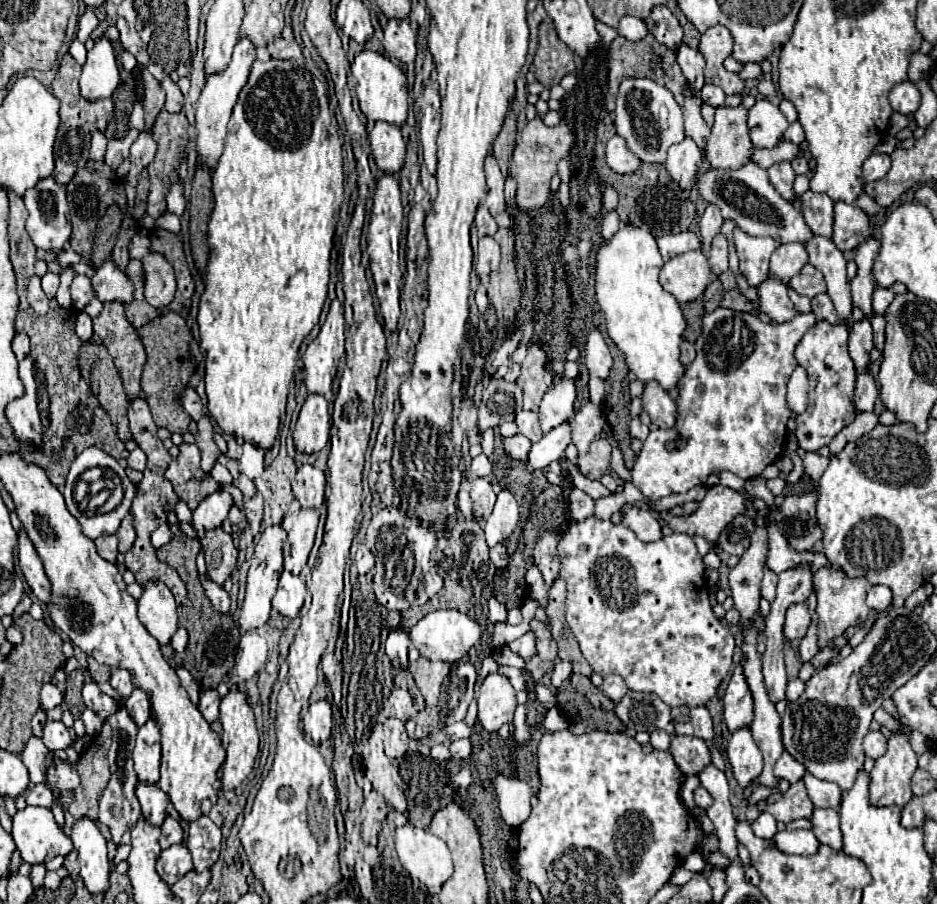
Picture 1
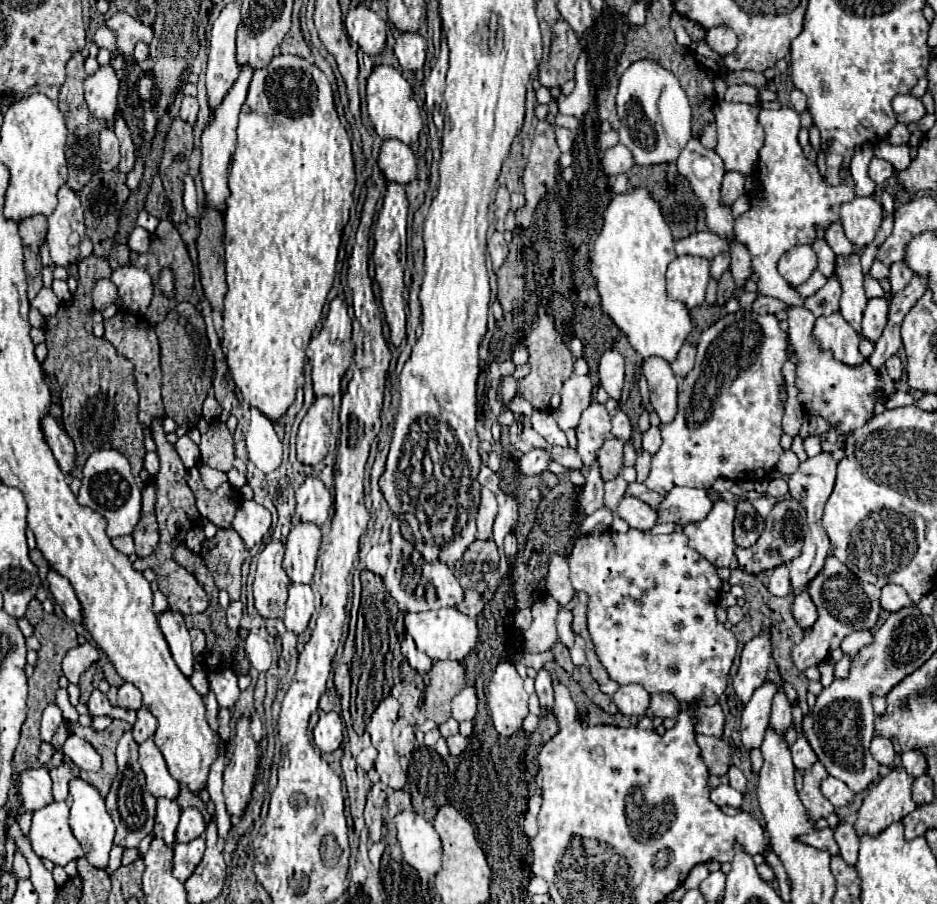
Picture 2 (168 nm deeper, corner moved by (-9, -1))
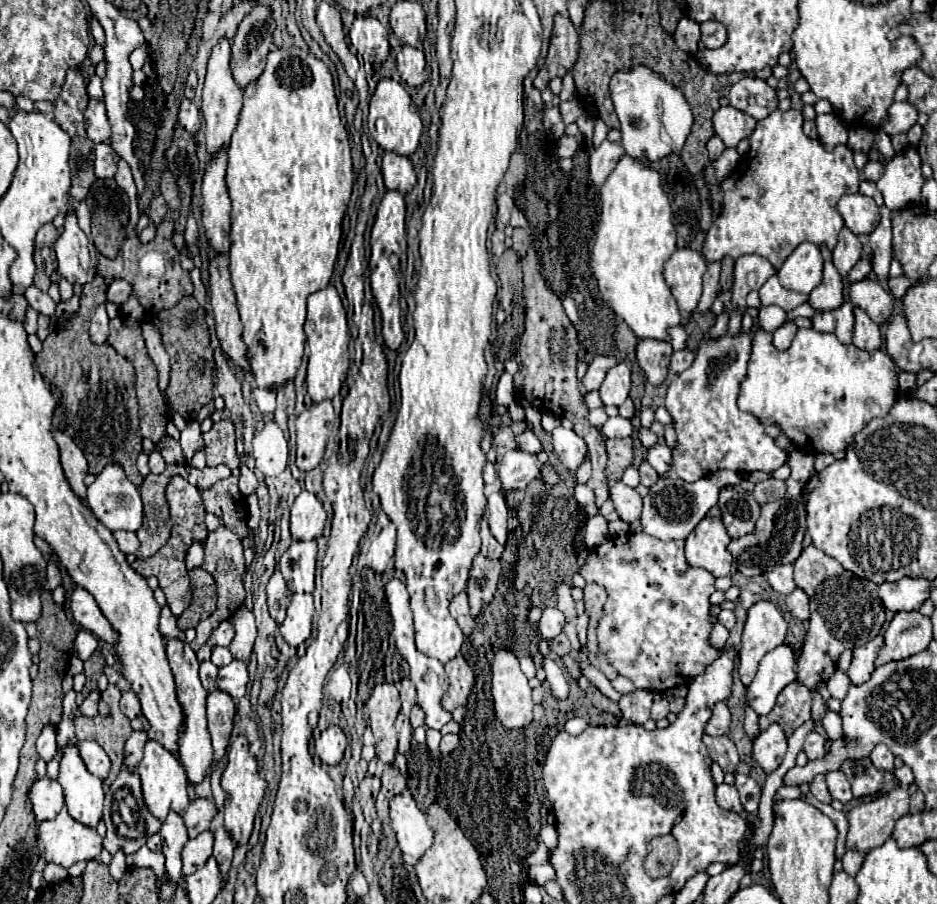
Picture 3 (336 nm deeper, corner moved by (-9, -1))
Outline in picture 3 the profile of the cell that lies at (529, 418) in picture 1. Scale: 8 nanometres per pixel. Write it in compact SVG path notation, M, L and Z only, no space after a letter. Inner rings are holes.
M557 427L551 431L553 433L553 447L563 461L563 465L571 471L577 471L579 465L587 459L587 445L585 441L571 429Z

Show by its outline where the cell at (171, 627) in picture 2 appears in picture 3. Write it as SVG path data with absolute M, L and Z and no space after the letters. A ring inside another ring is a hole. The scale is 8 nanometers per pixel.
M167 639L167 659L175 677L175 691L177 691L177 699L181 703L183 709L183 725L181 725L181 733L179 733L179 759L187 771L187 779L191 785L197 785L203 781L203 777L207 775L211 763L213 763L213 747L211 747L211 739L209 739L209 731L207 731L207 719L205 719L205 699L207 699L207 691L203 689L201 681L199 681L199 661L193 653L193 649L187 643L181 643L179 639Z

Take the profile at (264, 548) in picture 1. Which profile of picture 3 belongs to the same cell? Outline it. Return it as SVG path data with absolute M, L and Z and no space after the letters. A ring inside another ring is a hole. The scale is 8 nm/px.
M275 569L273 577L267 583L267 605L269 605L271 617L277 623L283 623L283 619L285 619L285 609L289 605L289 597L291 597L291 591L287 591L285 579L279 575L279 569Z

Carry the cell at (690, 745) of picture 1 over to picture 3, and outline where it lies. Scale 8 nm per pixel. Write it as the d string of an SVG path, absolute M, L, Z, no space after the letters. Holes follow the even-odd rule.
M703 735L703 743L707 745L711 759L715 763L719 763L725 773L735 773L737 763L739 763L739 755L737 755L737 747L733 745L733 741L729 741L727 737Z

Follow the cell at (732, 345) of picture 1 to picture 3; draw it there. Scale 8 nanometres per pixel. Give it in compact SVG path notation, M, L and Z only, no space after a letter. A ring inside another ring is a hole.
M753 325L751 335L739 333L737 337L723 335L719 339L705 339L697 351L695 363L671 381L665 407L673 415L679 445L673 449L673 467L665 477L697 481L703 475L721 469L737 473L769 473L787 461L787 453L765 435L765 427L759 419L737 407L739 383L747 375L747 359L751 355L751 339L755 331L757 327Z

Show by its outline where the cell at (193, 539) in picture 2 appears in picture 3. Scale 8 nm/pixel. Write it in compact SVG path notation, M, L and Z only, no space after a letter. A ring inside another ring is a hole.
M193 543L189 553L187 553L187 571L201 567L203 565L203 545L201 543Z

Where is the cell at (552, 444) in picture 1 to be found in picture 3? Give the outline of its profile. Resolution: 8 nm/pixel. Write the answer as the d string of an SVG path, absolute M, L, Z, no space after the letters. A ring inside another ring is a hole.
M521 449L507 451L499 465L497 477L501 481L501 491L525 489L533 479L539 477L539 465L535 455Z

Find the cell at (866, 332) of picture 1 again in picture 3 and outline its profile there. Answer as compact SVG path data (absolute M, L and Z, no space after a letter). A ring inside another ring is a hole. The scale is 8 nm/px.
M861 279L849 285L849 299L853 305L859 305L859 309L867 311L867 315L875 323L885 323L891 317L893 311L893 295L879 285L875 279Z

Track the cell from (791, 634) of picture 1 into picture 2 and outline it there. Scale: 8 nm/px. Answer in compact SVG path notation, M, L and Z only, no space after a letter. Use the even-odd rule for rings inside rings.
M803 591L803 593L799 593L795 597L795 601L793 601L793 617L795 617L795 621L799 623L799 627L803 631L813 627L813 623L817 621L817 609L815 609L809 593Z

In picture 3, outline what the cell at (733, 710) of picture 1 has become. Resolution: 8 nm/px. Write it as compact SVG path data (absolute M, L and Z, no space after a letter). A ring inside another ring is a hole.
M757 601L749 607L743 629L743 645L739 649L741 663L737 669L743 685L751 683L763 655L785 641L785 633L787 621L773 603Z

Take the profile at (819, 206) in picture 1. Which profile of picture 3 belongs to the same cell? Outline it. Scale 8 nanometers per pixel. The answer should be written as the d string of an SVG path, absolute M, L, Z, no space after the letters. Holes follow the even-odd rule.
M843 227L843 231L839 233L839 243L833 249L833 265L837 267L841 277L847 277L847 273L859 259L861 259L861 243L855 233Z

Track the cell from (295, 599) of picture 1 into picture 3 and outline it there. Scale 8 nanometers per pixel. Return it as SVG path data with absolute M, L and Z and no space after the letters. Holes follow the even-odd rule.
M293 595L291 605L287 609L287 617L281 623L281 635L291 647L299 647L311 635L311 619L313 619L313 595Z

